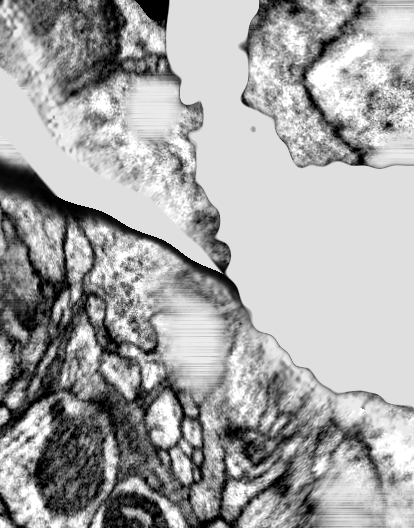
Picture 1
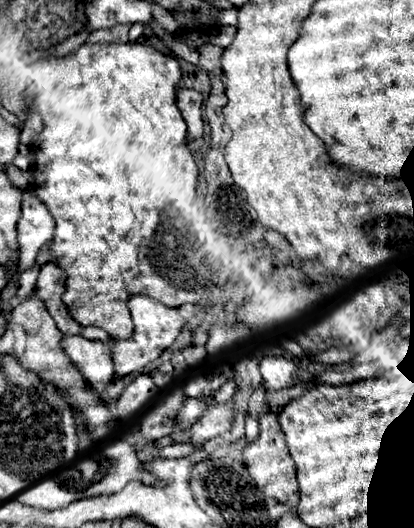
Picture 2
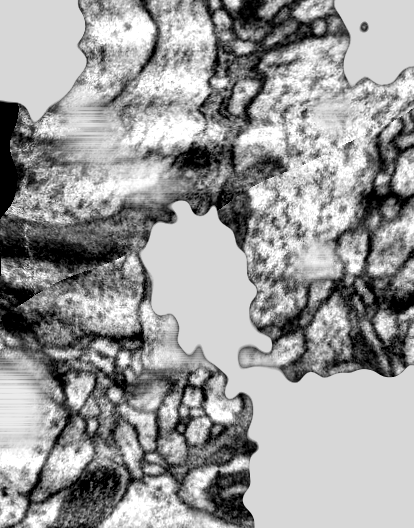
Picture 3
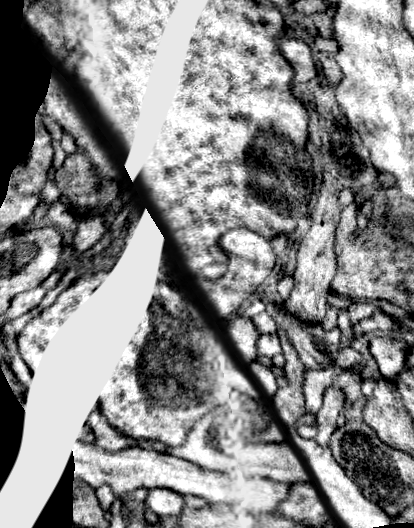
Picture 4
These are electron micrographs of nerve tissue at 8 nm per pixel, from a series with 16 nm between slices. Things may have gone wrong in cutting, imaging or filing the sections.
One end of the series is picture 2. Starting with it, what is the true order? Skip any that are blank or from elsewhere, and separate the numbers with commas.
2, 1, 3, 4

